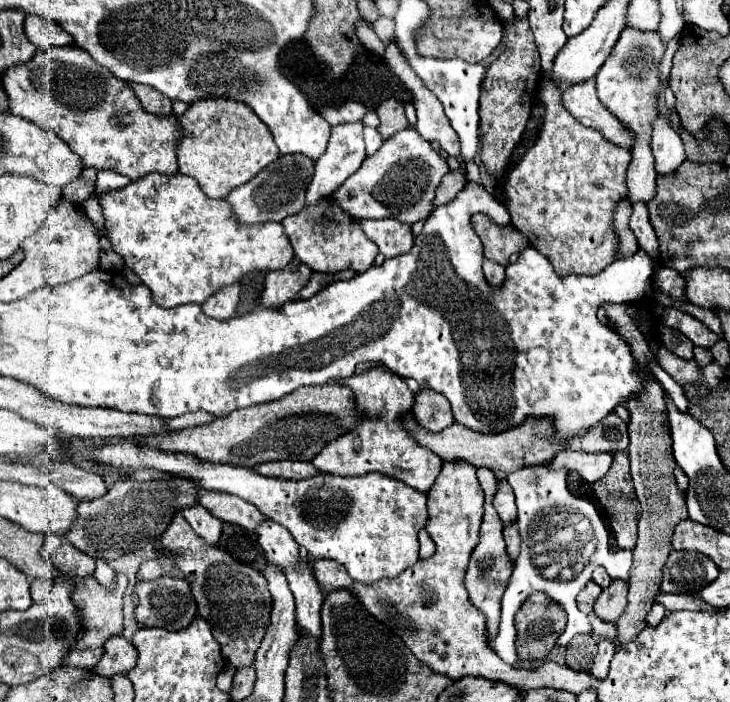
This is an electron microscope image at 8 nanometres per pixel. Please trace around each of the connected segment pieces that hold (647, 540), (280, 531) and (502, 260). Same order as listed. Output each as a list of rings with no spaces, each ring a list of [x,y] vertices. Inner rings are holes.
[[[659,383],[647,385],[639,401],[629,401],[627,409],[631,413],[629,421],[629,459],[631,459],[631,477],[635,483],[635,493],[641,503],[639,519],[639,539],[633,549],[633,565],[629,573],[629,605],[625,613],[615,623],[619,629],[619,645],[635,639],[647,627],[647,615],[655,605],[655,595],[659,593],[659,581],[663,581],[663,563],[671,553],[671,537],[675,525],[687,519],[685,495],[679,491],[673,469],[677,467],[671,451],[669,425],[665,415],[663,389]]]
[[[263,519],[263,525],[259,525],[257,535],[259,535],[259,545],[263,547],[271,563],[285,569],[299,561],[299,545],[283,525],[271,519]]]
[[[497,223],[495,225],[473,225],[473,229],[483,241],[485,257],[499,265],[507,265],[513,253],[519,253],[529,245],[527,237],[523,237],[523,233],[519,233],[511,225],[507,227],[501,227]]]

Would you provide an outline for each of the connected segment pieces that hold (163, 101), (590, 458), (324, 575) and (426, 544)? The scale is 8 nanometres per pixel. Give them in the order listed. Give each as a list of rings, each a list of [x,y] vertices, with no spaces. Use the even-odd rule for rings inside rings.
[[[131,83],[135,95],[139,97],[141,105],[145,107],[145,111],[155,113],[155,115],[171,115],[171,99],[163,97],[163,93],[159,93],[157,89],[151,89],[149,85],[139,85],[139,83]]]
[[[565,449],[563,453],[557,453],[547,465],[551,465],[551,469],[577,471],[587,483],[595,483],[607,473],[611,461],[613,461],[611,453],[585,453],[585,451]]]
[[[315,559],[313,561],[313,575],[315,575],[319,587],[327,593],[337,591],[337,589],[345,589],[353,583],[351,577],[347,575],[347,571],[343,569],[343,565],[339,565],[337,561]]]
[[[425,529],[419,531],[419,543],[421,543],[421,559],[427,559],[427,557],[431,557],[435,553],[435,543],[425,533]]]

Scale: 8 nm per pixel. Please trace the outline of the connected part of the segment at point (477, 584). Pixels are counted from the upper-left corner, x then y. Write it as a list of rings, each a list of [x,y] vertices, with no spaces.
[[[481,467],[479,473],[479,483],[485,491],[485,515],[483,515],[483,523],[481,523],[481,539],[477,543],[477,547],[471,553],[469,559],[469,567],[467,567],[467,591],[469,591],[469,599],[471,603],[485,613],[487,617],[487,641],[491,643],[495,639],[495,633],[499,631],[499,609],[501,609],[501,597],[507,589],[507,581],[511,577],[511,569],[515,565],[513,559],[507,557],[507,549],[505,549],[505,539],[503,539],[503,521],[499,521],[499,513],[493,507],[493,497],[495,497],[495,489],[497,489],[497,477]]]

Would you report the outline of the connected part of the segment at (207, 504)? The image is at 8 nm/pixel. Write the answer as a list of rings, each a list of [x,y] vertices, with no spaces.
[[[199,489],[199,503],[205,509],[209,509],[217,519],[231,523],[231,525],[239,525],[243,529],[255,529],[257,523],[263,519],[261,511],[255,505],[235,495]]]

